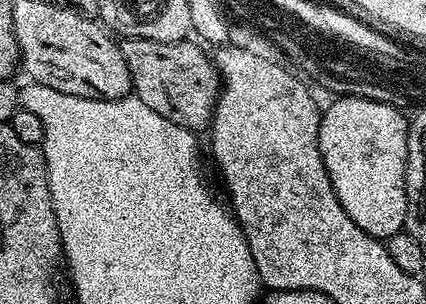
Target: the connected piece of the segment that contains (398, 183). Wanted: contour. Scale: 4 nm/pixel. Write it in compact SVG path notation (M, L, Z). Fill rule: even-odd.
M340 95L333 105L321 112L318 127L318 151L322 151L322 163L330 175L330 183L338 195L338 203L372 237L387 239L401 232L406 219L406 191L404 172L408 162L408 122L395 104L372 100L368 97Z

